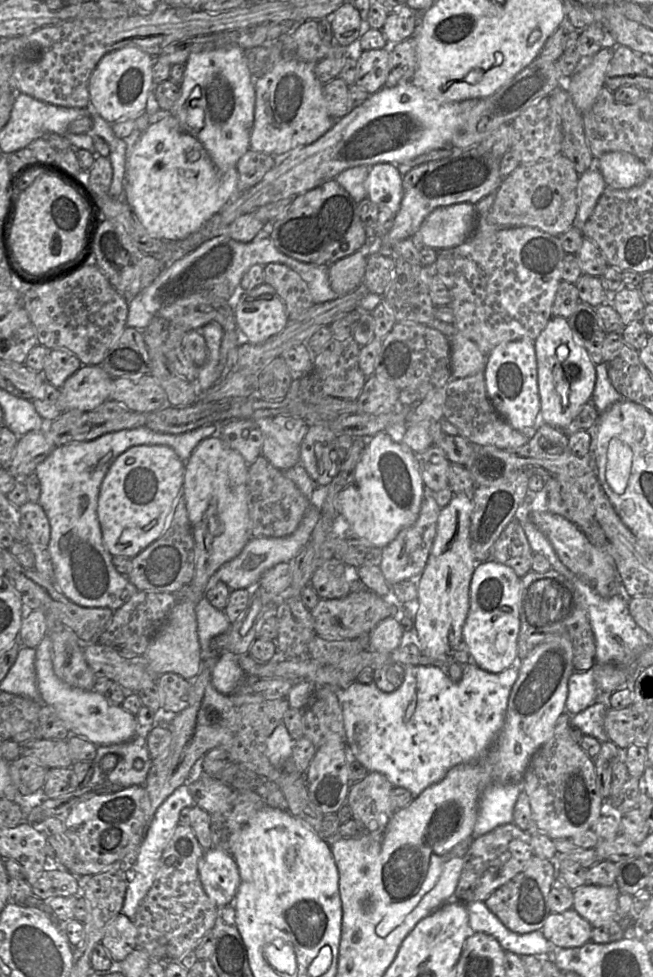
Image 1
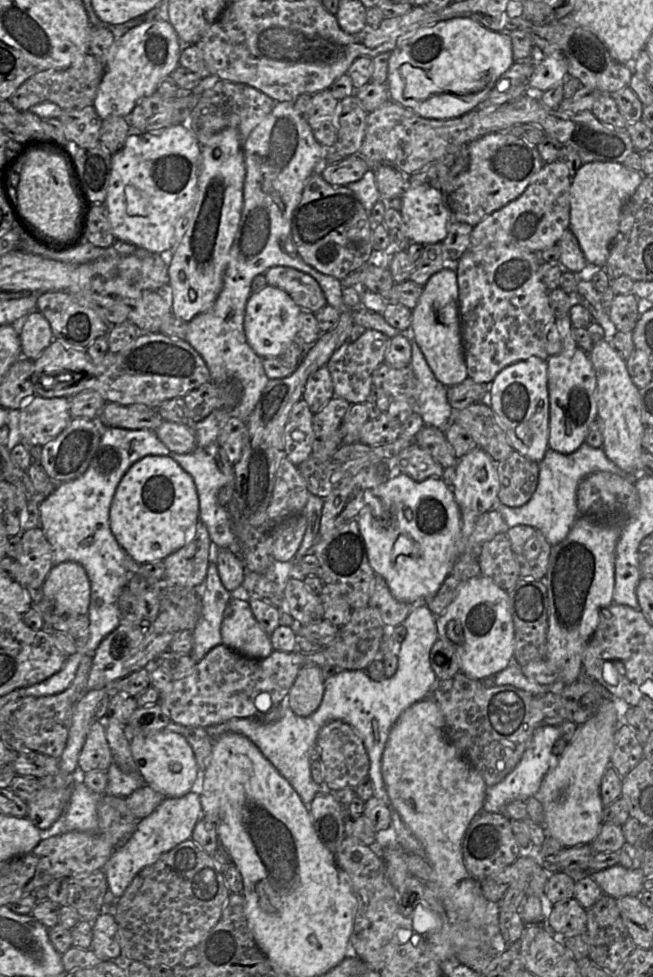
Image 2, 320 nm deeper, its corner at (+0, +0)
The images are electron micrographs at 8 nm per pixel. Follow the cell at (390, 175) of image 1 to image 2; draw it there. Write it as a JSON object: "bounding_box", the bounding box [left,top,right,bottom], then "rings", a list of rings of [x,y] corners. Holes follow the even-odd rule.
{"bounding_box":[399,185,452,243],"rings":[[[408,185],[400,200],[399,212],[411,243],[441,243],[446,238],[452,213],[441,190],[428,185]]]}

